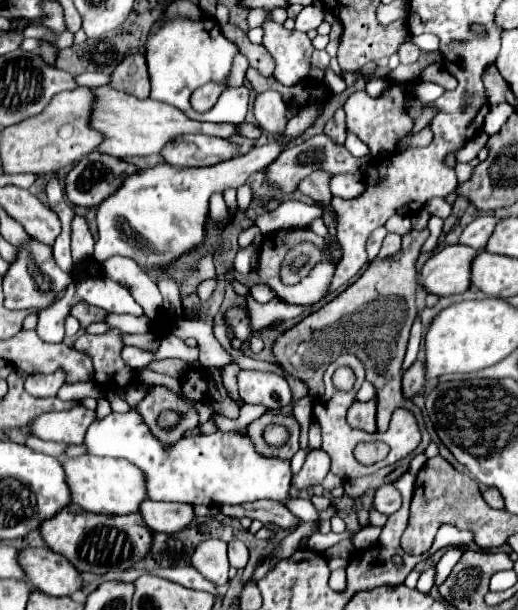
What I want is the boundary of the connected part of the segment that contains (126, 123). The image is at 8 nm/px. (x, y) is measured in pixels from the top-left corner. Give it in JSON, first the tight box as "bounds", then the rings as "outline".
{"bounds":[93,88,259,156],"outline":[[[95,88],[95,110],[93,110],[93,128],[103,132],[103,142],[97,148],[99,152],[111,154],[111,156],[145,156],[145,154],[159,154],[163,150],[163,144],[167,140],[175,140],[175,136],[183,134],[211,134],[221,138],[231,138],[233,134],[245,136],[245,138],[257,138],[259,128],[251,122],[243,124],[211,124],[211,122],[195,122],[187,118],[183,112],[179,112],[175,106],[157,102],[157,100],[137,100],[135,96],[129,96],[125,92],[117,92],[113,88]]]}

